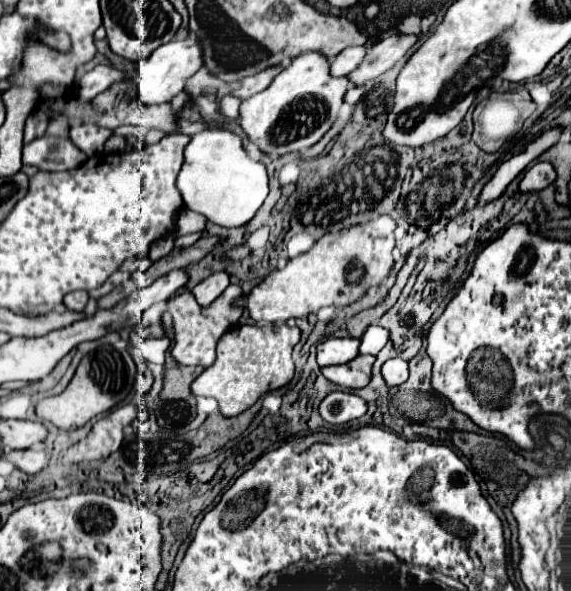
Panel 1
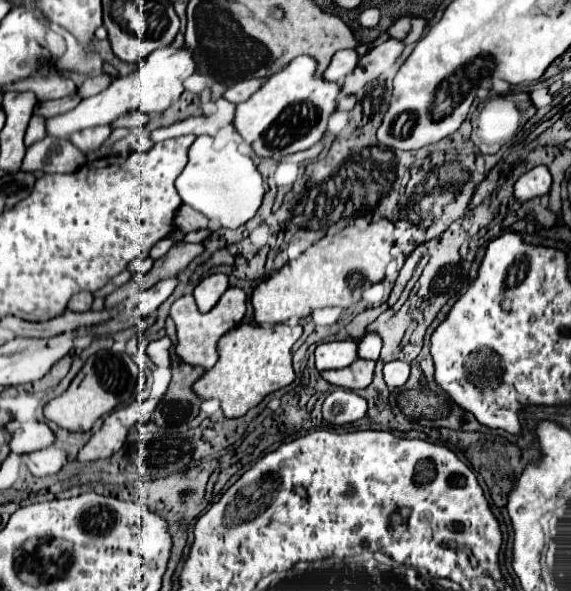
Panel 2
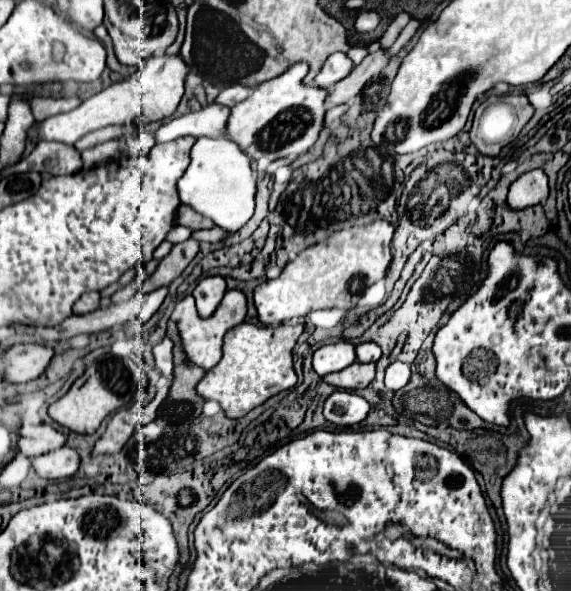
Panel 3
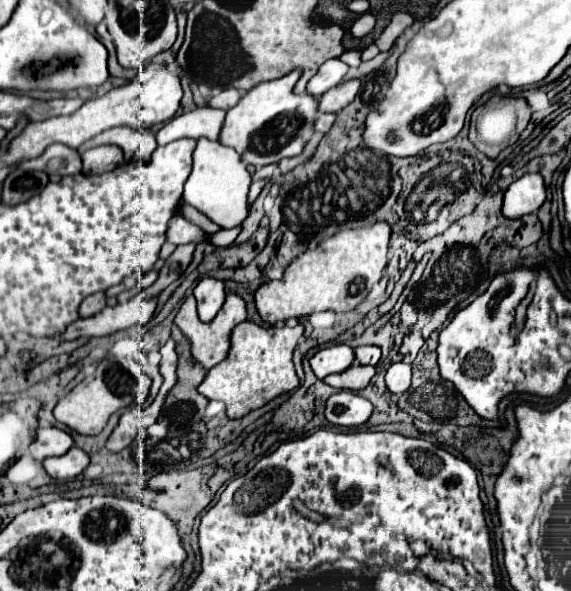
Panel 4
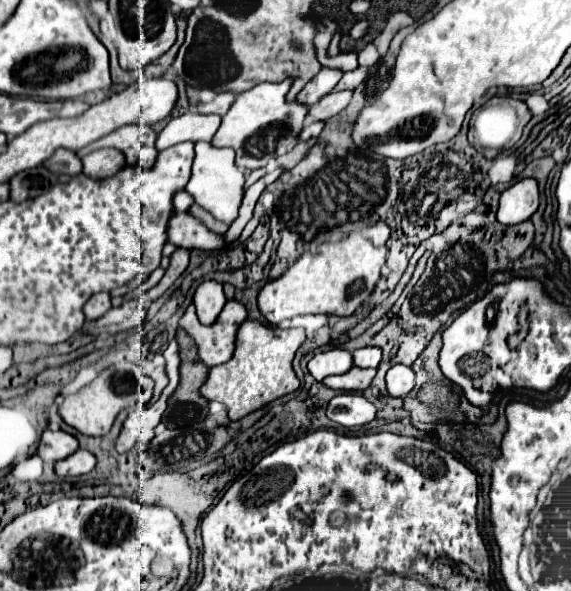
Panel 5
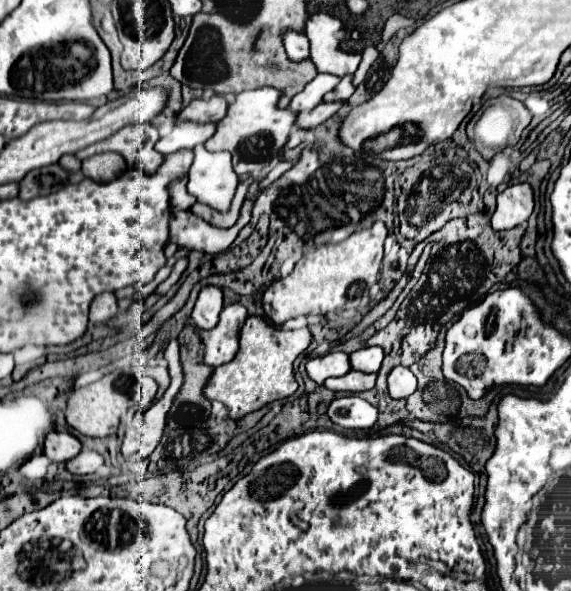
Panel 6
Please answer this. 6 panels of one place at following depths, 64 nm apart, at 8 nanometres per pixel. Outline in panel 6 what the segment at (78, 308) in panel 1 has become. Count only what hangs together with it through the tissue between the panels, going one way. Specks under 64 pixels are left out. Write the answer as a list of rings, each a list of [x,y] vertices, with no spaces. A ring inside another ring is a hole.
[[[102,292],[90,304],[90,322],[92,324],[106,322],[116,314],[118,314],[118,306],[116,306],[116,296],[112,292]]]

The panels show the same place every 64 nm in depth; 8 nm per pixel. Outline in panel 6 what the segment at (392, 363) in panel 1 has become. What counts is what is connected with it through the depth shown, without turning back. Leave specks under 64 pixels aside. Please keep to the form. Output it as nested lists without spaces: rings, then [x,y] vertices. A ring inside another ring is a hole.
[[[396,366],[388,374],[388,394],[392,398],[408,398],[416,390],[416,376],[406,366]]]

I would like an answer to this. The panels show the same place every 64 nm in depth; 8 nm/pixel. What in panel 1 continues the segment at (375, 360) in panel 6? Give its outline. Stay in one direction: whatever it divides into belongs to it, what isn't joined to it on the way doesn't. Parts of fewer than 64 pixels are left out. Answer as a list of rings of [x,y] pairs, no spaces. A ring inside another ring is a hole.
[[[370,324],[364,336],[360,338],[360,354],[376,356],[386,346],[386,342],[388,342],[388,330],[378,324]]]

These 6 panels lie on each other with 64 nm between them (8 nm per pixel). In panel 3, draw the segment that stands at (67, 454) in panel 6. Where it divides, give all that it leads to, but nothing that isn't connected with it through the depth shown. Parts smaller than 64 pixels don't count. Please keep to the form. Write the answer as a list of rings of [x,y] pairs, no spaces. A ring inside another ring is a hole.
[[[38,424],[38,426],[24,426],[18,430],[18,454],[24,454],[28,458],[32,456],[40,456],[44,452],[62,448],[66,444],[64,434],[60,434],[58,430],[54,430],[48,424]]]

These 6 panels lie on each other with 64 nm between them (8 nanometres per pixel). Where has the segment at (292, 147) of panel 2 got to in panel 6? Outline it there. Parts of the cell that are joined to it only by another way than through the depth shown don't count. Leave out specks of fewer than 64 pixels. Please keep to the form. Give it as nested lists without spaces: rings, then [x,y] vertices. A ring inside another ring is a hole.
[[[262,86],[256,90],[236,94],[234,102],[228,106],[228,114],[218,122],[216,134],[206,142],[208,150],[228,150],[232,152],[232,162],[238,174],[258,174],[266,162],[278,156],[286,146],[290,130],[296,126],[298,114],[290,108],[278,108],[282,92],[272,86]]]

